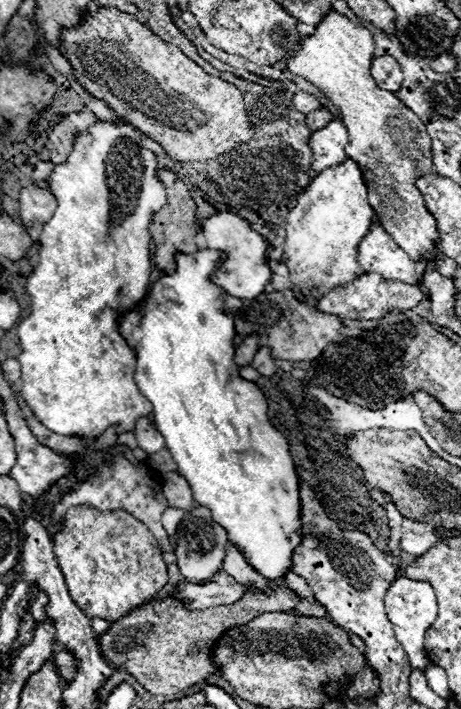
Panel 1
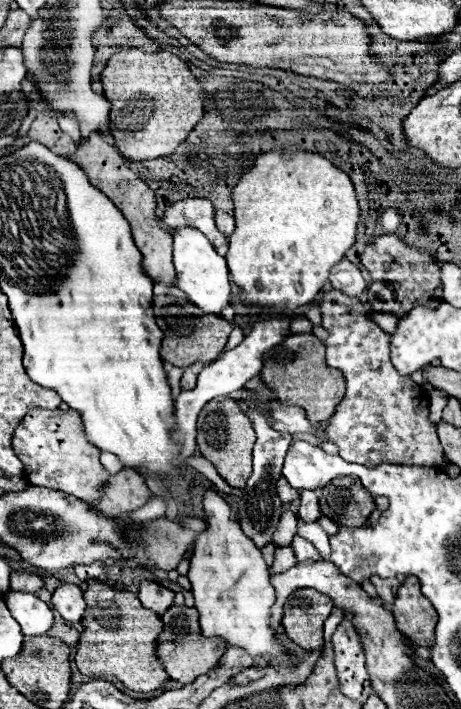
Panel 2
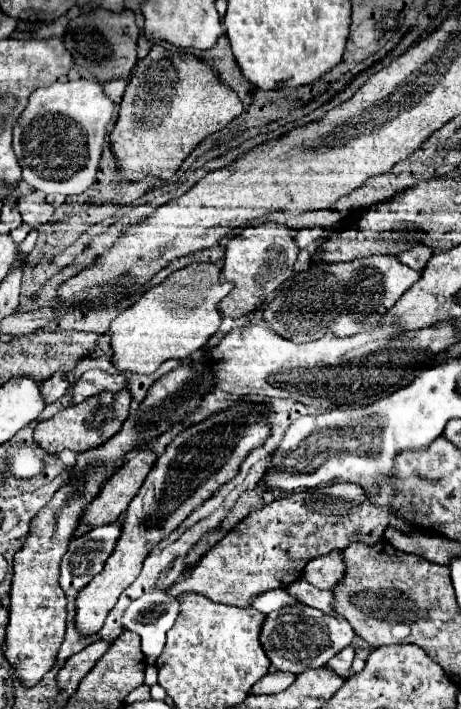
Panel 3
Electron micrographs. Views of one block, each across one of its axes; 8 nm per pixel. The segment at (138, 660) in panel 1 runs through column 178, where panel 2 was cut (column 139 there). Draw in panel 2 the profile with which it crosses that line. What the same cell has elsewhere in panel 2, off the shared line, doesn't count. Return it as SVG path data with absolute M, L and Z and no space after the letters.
M100 580L86 582L84 602L84 632L76 644L74 658L82 674L116 676L134 692L152 692L168 682L168 676L154 654L156 636L162 632L162 620L158 614L142 608L134 592L116 590L112 584Z

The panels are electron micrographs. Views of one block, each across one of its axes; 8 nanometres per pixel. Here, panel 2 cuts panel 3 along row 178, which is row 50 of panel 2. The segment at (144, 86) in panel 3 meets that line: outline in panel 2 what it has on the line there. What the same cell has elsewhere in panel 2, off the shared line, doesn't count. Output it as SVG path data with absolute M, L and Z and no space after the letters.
M126 48L114 54L100 74L104 96L110 100L110 130L122 158L142 162L160 158L178 148L188 132L202 120L202 88L186 64L168 48L148 54L140 48Z

